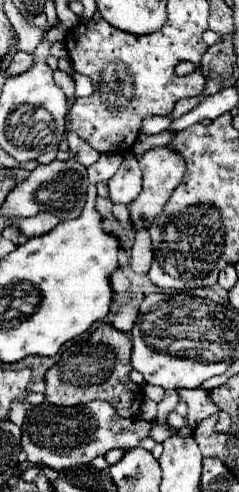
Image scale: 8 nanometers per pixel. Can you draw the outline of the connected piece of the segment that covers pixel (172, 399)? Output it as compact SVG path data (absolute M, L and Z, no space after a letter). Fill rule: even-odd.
M166 390L166 396L164 396L164 400L158 404L158 416L156 416L156 420L158 420L158 424L160 426L168 426L168 412L170 410L174 410L176 408L176 404L178 404L178 392L170 392L170 390Z

